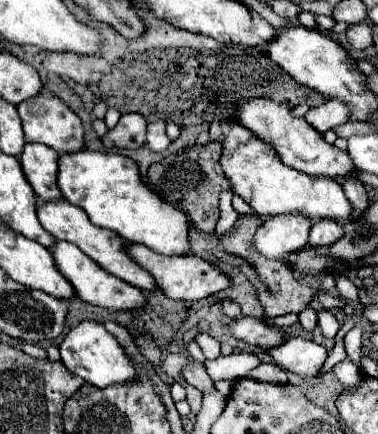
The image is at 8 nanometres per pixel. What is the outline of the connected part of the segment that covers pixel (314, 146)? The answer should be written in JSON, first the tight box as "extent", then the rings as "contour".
{"extent":[238,98,356,178],"contour":[[[268,98],[244,100],[238,104],[238,118],[252,134],[256,134],[260,140],[270,144],[286,166],[298,172],[306,172],[310,176],[326,176],[326,178],[344,178],[344,176],[348,178],[356,172],[348,152],[342,152],[334,144],[328,144],[322,138],[322,134],[316,132],[304,118],[294,118],[286,104],[278,104]]]}

